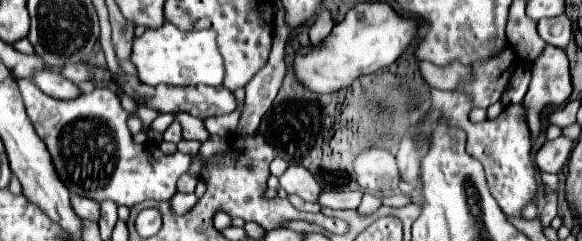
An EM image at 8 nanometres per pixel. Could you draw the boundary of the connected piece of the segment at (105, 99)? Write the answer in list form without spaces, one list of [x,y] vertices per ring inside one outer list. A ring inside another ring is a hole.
[[[17,79],[27,115],[33,121],[37,135],[47,145],[53,165],[65,187],[93,201],[115,201],[117,205],[133,207],[145,199],[169,201],[177,189],[177,179],[189,171],[195,155],[175,153],[165,155],[161,149],[135,145],[127,127],[129,113],[121,107],[117,93],[109,87],[97,87],[89,95],[71,101],[59,101],[41,93],[29,79]]]

